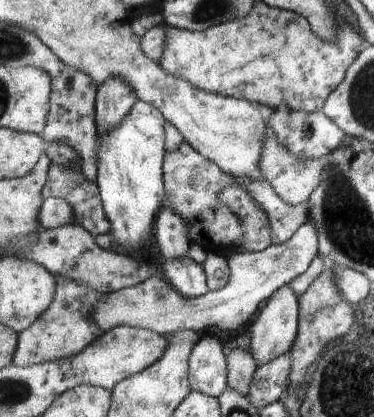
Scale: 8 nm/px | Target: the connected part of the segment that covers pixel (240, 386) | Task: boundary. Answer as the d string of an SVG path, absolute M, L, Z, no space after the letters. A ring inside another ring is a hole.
M240 348L230 349L226 361L227 385L239 395L245 396L249 382L256 368L256 363L249 353Z

